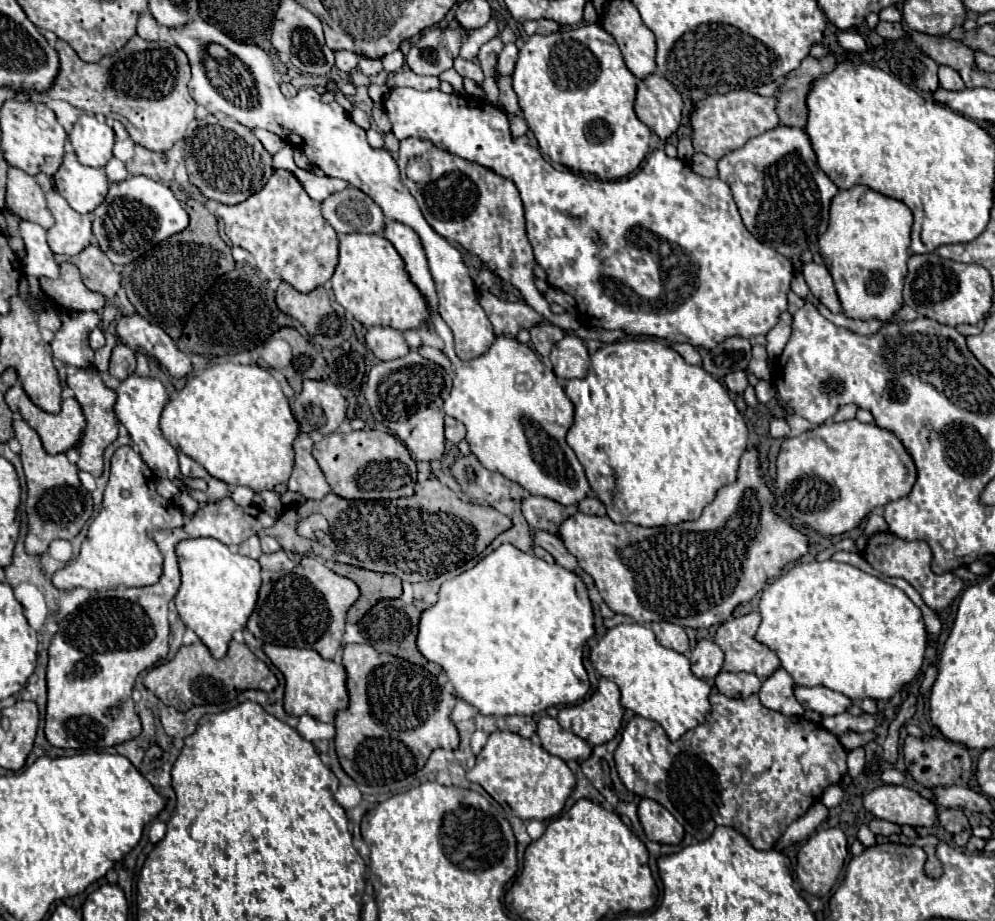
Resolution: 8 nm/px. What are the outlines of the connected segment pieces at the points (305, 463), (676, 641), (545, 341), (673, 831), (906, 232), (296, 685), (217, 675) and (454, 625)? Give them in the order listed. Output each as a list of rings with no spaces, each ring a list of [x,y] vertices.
[[[300,432],[298,438],[294,440],[294,470],[288,480],[288,490],[290,492],[300,492],[308,500],[322,500],[326,494],[330,494],[330,486],[312,458],[312,438],[306,432]]]
[[[650,622],[650,628],[654,630],[658,642],[670,650],[676,650],[680,654],[688,654],[690,652],[690,644],[688,644],[688,636],[686,630],[682,626],[670,624],[670,622]]]
[[[540,322],[536,326],[532,326],[530,330],[530,342],[534,346],[534,350],[542,356],[542,358],[548,358],[550,350],[566,336],[566,332],[554,324],[548,324],[548,322]]]
[[[642,798],[638,804],[640,824],[652,842],[660,844],[678,844],[684,836],[684,828],[676,822],[676,818],[656,800]]]
[[[864,186],[840,190],[830,206],[830,224],[820,238],[820,254],[828,266],[844,314],[850,318],[878,318],[882,322],[902,306],[906,262],[910,258],[912,212],[906,204],[886,198]]]
[[[264,644],[264,652],[270,662],[284,674],[286,690],[284,690],[284,710],[290,716],[302,716],[304,712],[322,720],[332,722],[338,710],[348,706],[348,692],[346,692],[346,672],[342,664],[332,660],[324,660],[312,648],[288,648],[288,646],[274,646]]]
[[[234,640],[230,642],[228,654],[222,660],[216,660],[202,642],[194,642],[190,646],[182,646],[170,662],[152,668],[144,676],[144,686],[166,706],[176,708],[178,712],[186,712],[198,704],[222,704],[250,688],[270,692],[276,688],[276,684],[278,680],[272,670],[258,660],[246,644],[238,644]]]
[[[502,544],[490,553],[482,552],[462,568],[432,579],[438,582],[436,592],[422,596],[424,582],[413,584],[416,599],[434,604],[420,616],[416,638],[418,650],[424,658],[438,664],[446,672],[456,694],[464,702],[476,706],[484,716],[530,716],[550,706],[576,704],[590,690],[588,674],[582,666],[582,646],[594,634],[592,602],[584,582],[574,572],[558,564],[548,564],[510,544]]]

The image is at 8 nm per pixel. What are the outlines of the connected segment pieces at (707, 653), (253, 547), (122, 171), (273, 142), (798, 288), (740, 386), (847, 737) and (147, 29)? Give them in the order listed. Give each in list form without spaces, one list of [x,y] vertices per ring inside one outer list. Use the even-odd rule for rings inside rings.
[[[700,640],[690,656],[692,672],[700,680],[716,678],[716,674],[722,668],[722,662],[724,662],[724,654],[722,654],[720,646],[716,646],[712,640]]]
[[[250,536],[246,542],[242,542],[242,546],[238,546],[238,552],[240,552],[242,556],[248,556],[248,558],[258,560],[258,558],[262,556],[262,549],[258,536]]]
[[[112,158],[106,166],[106,174],[108,174],[108,180],[110,182],[122,182],[128,178],[128,170],[126,170],[126,164],[118,158]]]
[[[254,130],[254,134],[256,134],[256,138],[262,142],[262,146],[270,152],[270,154],[276,154],[278,150],[282,150],[284,146],[286,146],[286,142],[284,140],[280,140],[276,134],[272,134],[272,132],[266,132],[266,130]]]
[[[796,274],[796,276],[794,276],[794,280],[792,280],[792,292],[798,294],[800,298],[806,298],[806,296],[810,294],[810,288],[808,288],[808,284],[804,282],[804,276],[802,276],[802,274]]]
[[[732,372],[732,374],[728,374],[726,378],[726,386],[728,386],[728,390],[730,392],[736,392],[736,394],[742,394],[744,392],[744,388],[748,386],[748,380],[746,380],[746,372]]]
[[[842,732],[838,736],[838,740],[842,742],[842,746],[846,750],[854,750],[856,746],[864,746],[872,740],[876,740],[876,732],[866,732],[866,734],[856,734],[856,732]]]
[[[150,12],[138,16],[138,36],[144,40],[158,40],[158,22]]]

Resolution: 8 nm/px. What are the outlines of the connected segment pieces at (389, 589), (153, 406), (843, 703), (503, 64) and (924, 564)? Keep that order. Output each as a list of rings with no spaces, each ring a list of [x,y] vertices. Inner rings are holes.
[[[332,562],[330,568],[336,574],[354,580],[360,588],[360,598],[348,610],[348,622],[352,622],[352,624],[358,622],[378,600],[400,598],[400,594],[402,594],[400,578],[394,574],[378,574],[378,572],[362,570],[362,568],[350,566],[350,564],[338,564],[338,562]]]
[[[130,374],[126,380],[120,382],[116,388],[116,404],[114,404],[114,414],[116,418],[126,426],[130,438],[134,444],[140,446],[140,456],[152,470],[156,478],[182,478],[180,466],[178,466],[178,452],[164,440],[160,432],[160,414],[164,404],[168,402],[168,394],[158,378],[152,376],[140,376],[140,374]]]
[[[796,686],[794,690],[796,700],[808,708],[814,710],[818,714],[824,716],[834,716],[840,712],[846,712],[852,706],[852,700],[840,692],[828,690],[824,686],[814,686],[814,688],[804,688],[804,686]]]
[[[508,42],[498,56],[498,74],[508,74],[510,76],[514,72],[516,58],[518,58],[518,46],[514,42]]]
[[[878,532],[874,536],[868,538],[866,548],[862,552],[862,556],[866,558],[866,562],[878,570],[880,574],[888,576],[888,578],[904,578],[906,582],[910,582],[922,596],[924,604],[928,604],[934,612],[944,610],[946,606],[950,606],[954,602],[954,598],[964,590],[966,582],[956,576],[954,572],[942,572],[942,574],[934,574],[930,564],[932,564],[932,552],[930,546],[922,540],[902,540],[890,532]]]

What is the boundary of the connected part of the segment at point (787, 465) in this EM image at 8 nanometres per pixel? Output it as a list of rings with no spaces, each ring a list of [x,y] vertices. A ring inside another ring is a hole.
[[[856,418],[838,424],[834,422],[830,426],[822,424],[800,436],[786,438],[776,458],[776,488],[786,500],[788,514],[804,526],[814,528],[820,536],[840,536],[856,528],[872,508],[904,498],[912,490],[916,476],[916,466],[910,454],[894,434],[876,424],[862,424]]]

